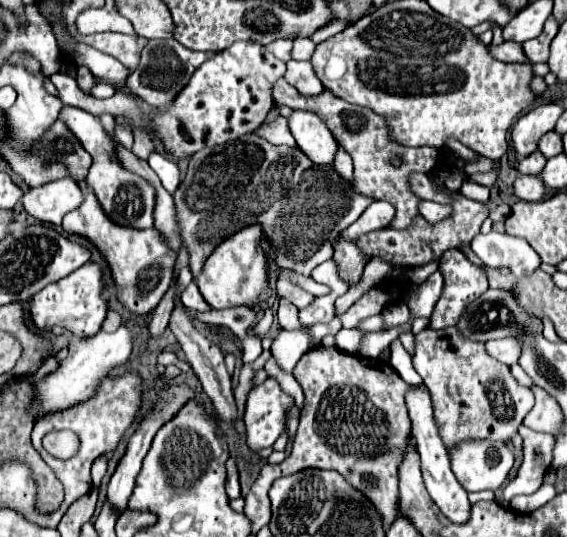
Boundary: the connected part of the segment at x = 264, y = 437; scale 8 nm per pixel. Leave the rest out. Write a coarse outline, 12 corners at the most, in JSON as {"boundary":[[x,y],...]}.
{"boundary":[[273,378],[255,386],[245,405],[247,445],[271,446],[285,428],[293,398]]}

